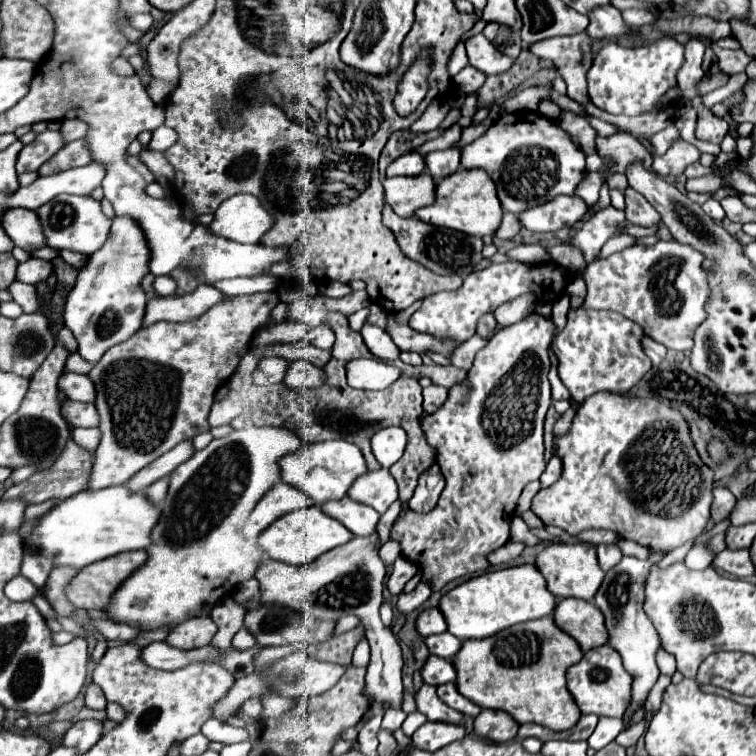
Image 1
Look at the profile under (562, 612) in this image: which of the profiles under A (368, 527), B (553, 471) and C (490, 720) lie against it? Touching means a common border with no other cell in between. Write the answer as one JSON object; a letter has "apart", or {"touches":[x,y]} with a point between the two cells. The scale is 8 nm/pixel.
{"A":"apart","B":"apart","C":"apart"}

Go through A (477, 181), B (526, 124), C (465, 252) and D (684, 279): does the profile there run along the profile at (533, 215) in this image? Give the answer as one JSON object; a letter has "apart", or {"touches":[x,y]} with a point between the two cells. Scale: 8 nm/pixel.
{"A":"apart","B":{"touches":[546,202]},"C":"apart","D":"apart"}

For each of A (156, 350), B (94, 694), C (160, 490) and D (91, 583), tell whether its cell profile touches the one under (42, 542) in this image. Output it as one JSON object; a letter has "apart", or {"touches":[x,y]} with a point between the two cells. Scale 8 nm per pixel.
{"A":{"touches":[105,487]},"B":"apart","C":{"touches":[150,498]},"D":{"touches":[112,556]}}

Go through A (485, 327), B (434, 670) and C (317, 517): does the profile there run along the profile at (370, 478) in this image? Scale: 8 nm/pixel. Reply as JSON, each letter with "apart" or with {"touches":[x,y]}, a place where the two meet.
{"A":"apart","B":"apart","C":"apart"}

